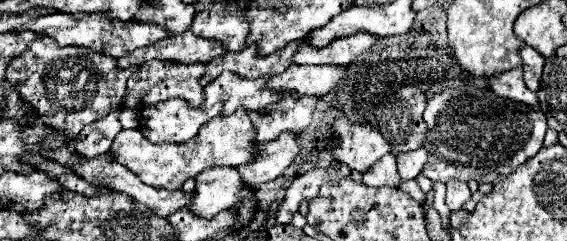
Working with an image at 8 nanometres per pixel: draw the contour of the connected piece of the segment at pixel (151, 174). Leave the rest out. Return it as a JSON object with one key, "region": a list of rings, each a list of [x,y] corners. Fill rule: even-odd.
{"region":[[[236,111],[228,117],[218,115],[210,119],[210,123],[204,123],[196,135],[196,139],[190,139],[188,143],[150,143],[140,135],[138,129],[120,131],[110,147],[110,153],[116,155],[116,161],[130,171],[134,171],[146,185],[154,189],[168,189],[176,191],[180,189],[188,179],[194,179],[200,171],[208,167],[238,167],[242,163],[252,161],[254,151],[254,127],[248,119],[246,111]]]}

